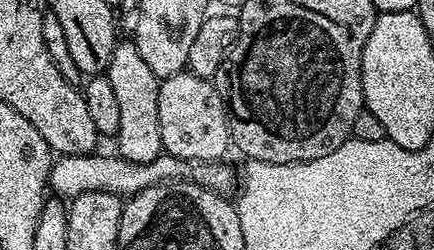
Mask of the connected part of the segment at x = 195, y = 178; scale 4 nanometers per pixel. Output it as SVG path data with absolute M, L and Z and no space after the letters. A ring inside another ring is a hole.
M163 152L159 158L148 164L136 164L121 156L109 158L108 155L102 153L67 154L59 157L50 167L49 189L64 200L73 200L84 192L100 192L101 190L119 196L139 194L144 188L152 188L167 180L198 182L201 186L207 186L210 190L223 196L229 195L231 193L229 190L233 186L235 189L236 186L236 170L234 174L233 168L225 166L227 163L222 160L195 164Z

